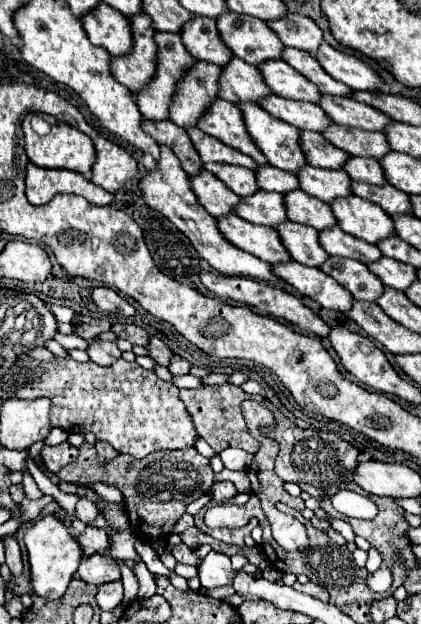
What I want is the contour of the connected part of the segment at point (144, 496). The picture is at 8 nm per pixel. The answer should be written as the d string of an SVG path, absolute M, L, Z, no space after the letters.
M87 442L79 446L79 456L71 464L61 468L57 478L65 482L105 482L119 488L125 498L125 512L129 516L131 528L143 542L163 540L151 538L151 526L171 528L183 514L185 506L195 498L207 494L213 486L213 470L209 466L209 460L203 458L195 448L153 452L151 456L147 456L147 460L131 460L131 456L123 454L111 460L103 460L95 452L95 446Z

